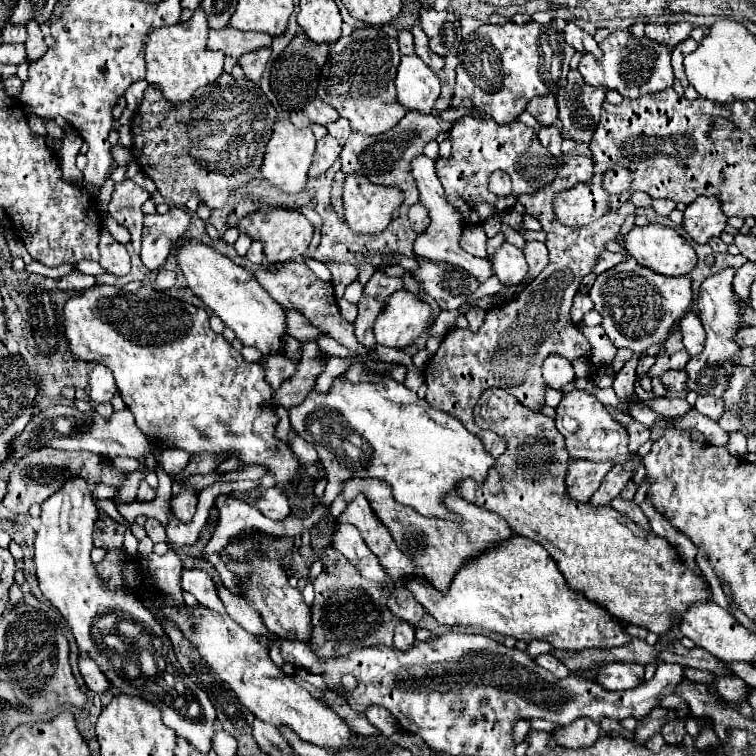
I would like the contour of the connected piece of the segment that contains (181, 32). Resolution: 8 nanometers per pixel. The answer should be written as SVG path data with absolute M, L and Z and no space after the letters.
M201 7L193 11L193 17L187 23L177 23L171 27L155 29L149 35L145 47L145 63L147 63L147 83L161 89L163 97L171 101L171 107L179 107L181 103L189 101L195 89L205 87L217 81L223 73L223 53L207 51L207 19Z

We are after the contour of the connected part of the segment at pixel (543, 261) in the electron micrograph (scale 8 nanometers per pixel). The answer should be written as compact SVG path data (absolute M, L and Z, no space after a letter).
M527 241L525 247L523 247L523 253L525 253L527 263L529 263L529 277L518 286L530 282L533 277L537 277L543 271L543 267L547 265L547 261L549 261L547 247L545 247L545 243L539 243L539 241Z

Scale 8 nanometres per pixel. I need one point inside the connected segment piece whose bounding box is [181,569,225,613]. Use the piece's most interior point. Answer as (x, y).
(198, 583)

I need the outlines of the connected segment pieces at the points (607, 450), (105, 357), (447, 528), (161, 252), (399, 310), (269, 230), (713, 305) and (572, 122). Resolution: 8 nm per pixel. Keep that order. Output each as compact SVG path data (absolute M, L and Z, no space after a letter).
M571 391L563 395L561 405L557 407L557 429L563 433L567 443L567 453L571 459L589 459L595 463L611 461L611 463L627 463L633 455L627 449L629 437L627 429L611 417L611 413L589 393L585 391Z
M97 285L67 299L63 325L73 359L109 367L139 429L161 439L167 449L185 449L187 453L219 453L233 449L233 457L245 465L265 465L269 473L277 477L277 489L281 491L285 481L301 477L301 463L291 453L289 445L275 439L277 415L269 405L273 389L265 381L263 365L247 363L223 335L213 333L205 309L159 293L151 285L143 285L135 291L119 289L115 293L113 287Z
M349 479L349 481L345 481L341 495L347 503L351 501L351 497L357 497L359 493L363 493L367 497L373 513L389 529L389 533L395 539L395 543L399 545L399 549L403 549L403 553L407 553L407 557L411 557L411 561L415 563L419 573L439 591L449 589L455 571L459 571L467 561L471 561L471 559L475 559L475 555L481 555L483 551L487 551L487 547L507 541L513 535L511 527L507 525L507 521L503 517L499 517L475 503L469 503L459 495L449 495L445 499L445 503L453 513L463 517L463 523L453 523L453 521L435 519L435 517L423 517L415 509L411 509L407 505L399 505L391 495L391 487L379 479Z
M171 207L169 213L165 213L165 215L159 215L159 213L145 215L141 261L147 269L155 271L165 263L165 259L173 251L177 239L185 233L181 219L189 219L189 215L179 207Z
M401 291L389 297L385 309L375 319L377 345L401 349L417 339L431 315L431 307L425 301L413 299L411 293Z
M261 207L245 217L241 217L235 225L239 233L249 235L253 241L263 243L263 253L269 263L287 263L303 255L313 237L313 225L299 211L283 209L283 207Z
M723 269L713 277L707 277L705 283L701 285L699 293L699 319L705 327L707 339L705 339L705 349L697 355L691 357L689 363L685 365L687 371L687 391L695 391L697 395L713 395L721 397L727 389L729 375L733 373L735 365L731 363L731 357L739 351L739 345L733 343L733 337L737 329L741 327L739 323L739 307L735 305L735 293L731 289L733 283L733 269Z
M571 69L567 85L557 93L563 137L589 145L599 123L599 117L593 115L601 113L603 101L605 101L605 89L587 85L579 75L579 71Z

